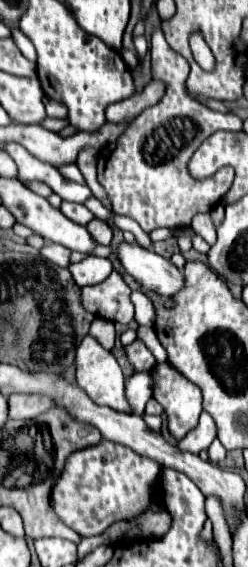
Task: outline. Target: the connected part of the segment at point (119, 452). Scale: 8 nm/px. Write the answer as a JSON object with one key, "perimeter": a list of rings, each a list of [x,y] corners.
{"perimeter":[[[100,441],[98,445],[76,451],[68,457],[64,473],[56,481],[50,503],[58,519],[82,537],[100,535],[108,525],[120,519],[134,519],[144,513],[156,497],[154,483],[158,481],[160,465],[128,447]]]}

